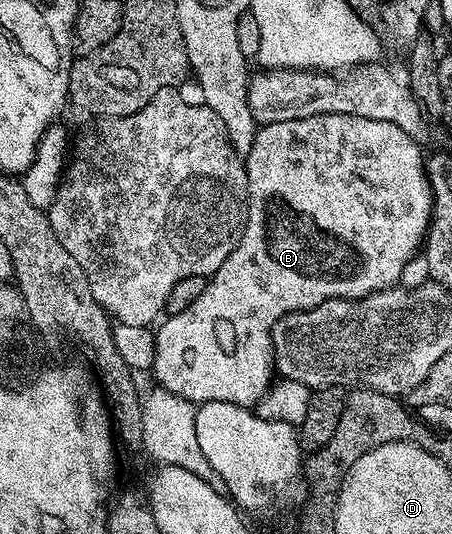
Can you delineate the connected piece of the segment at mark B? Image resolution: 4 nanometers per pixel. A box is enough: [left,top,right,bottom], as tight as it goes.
[153,114,433,407]

